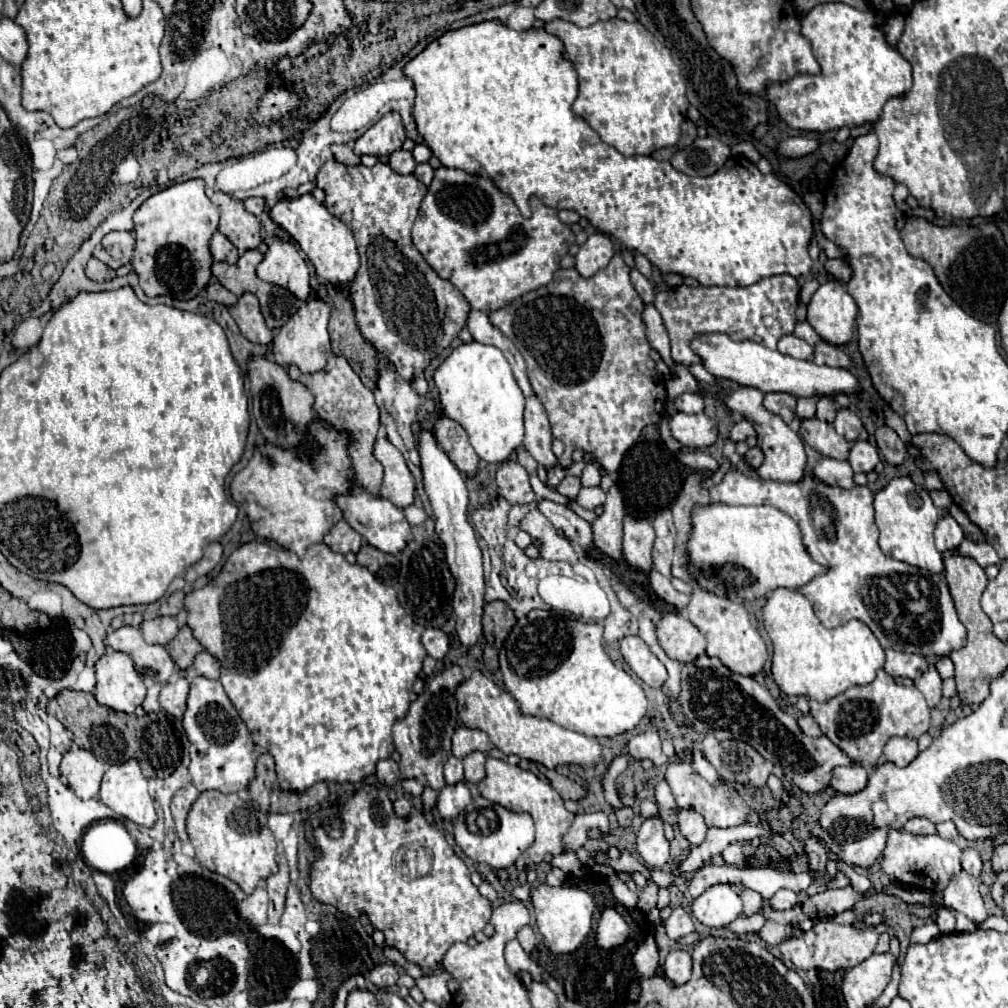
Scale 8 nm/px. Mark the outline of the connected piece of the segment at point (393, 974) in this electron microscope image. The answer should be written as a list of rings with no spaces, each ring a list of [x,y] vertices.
[[[382,964],[370,972],[370,982],[378,988],[392,988],[392,986],[396,986],[398,976],[400,974],[394,964]]]

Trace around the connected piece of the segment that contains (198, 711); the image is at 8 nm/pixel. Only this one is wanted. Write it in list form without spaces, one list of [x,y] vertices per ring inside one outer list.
[[[204,676],[192,678],[188,708],[184,712],[182,726],[190,740],[190,780],[200,792],[218,790],[228,794],[250,786],[256,768],[256,744],[252,740],[252,732],[240,720],[236,708],[232,706],[218,680],[210,680]]]

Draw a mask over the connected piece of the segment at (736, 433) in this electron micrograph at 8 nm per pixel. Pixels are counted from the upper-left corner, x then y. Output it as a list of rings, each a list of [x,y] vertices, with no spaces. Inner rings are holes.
[[[743,419],[741,422],[733,425],[730,432],[730,438],[733,442],[745,441],[749,436],[756,437],[757,434],[754,427],[748,421]]]

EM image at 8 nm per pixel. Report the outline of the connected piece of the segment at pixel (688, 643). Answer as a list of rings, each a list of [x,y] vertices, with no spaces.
[[[680,612],[664,614],[656,624],[656,636],[664,652],[678,662],[694,660],[696,656],[704,654],[706,648],[702,632]]]

